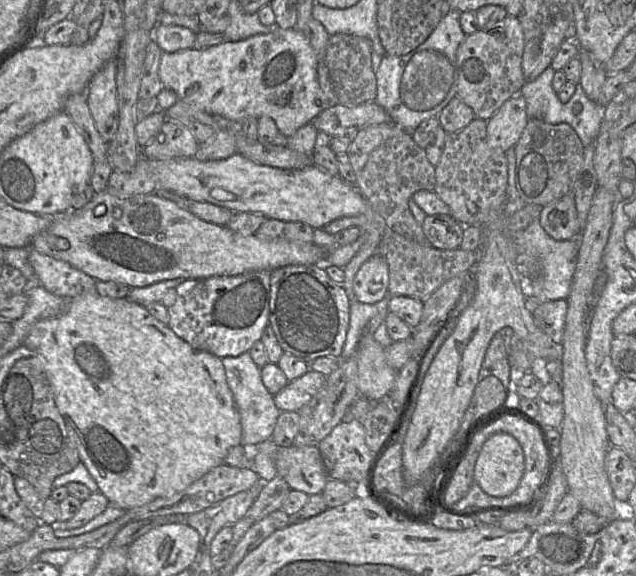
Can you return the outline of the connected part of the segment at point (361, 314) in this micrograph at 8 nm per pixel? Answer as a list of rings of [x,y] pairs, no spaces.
[[[356,298],[349,300],[350,322],[340,360],[351,357],[356,351],[359,339],[364,334],[364,328],[377,314],[387,315],[389,298],[375,304],[365,304]]]

